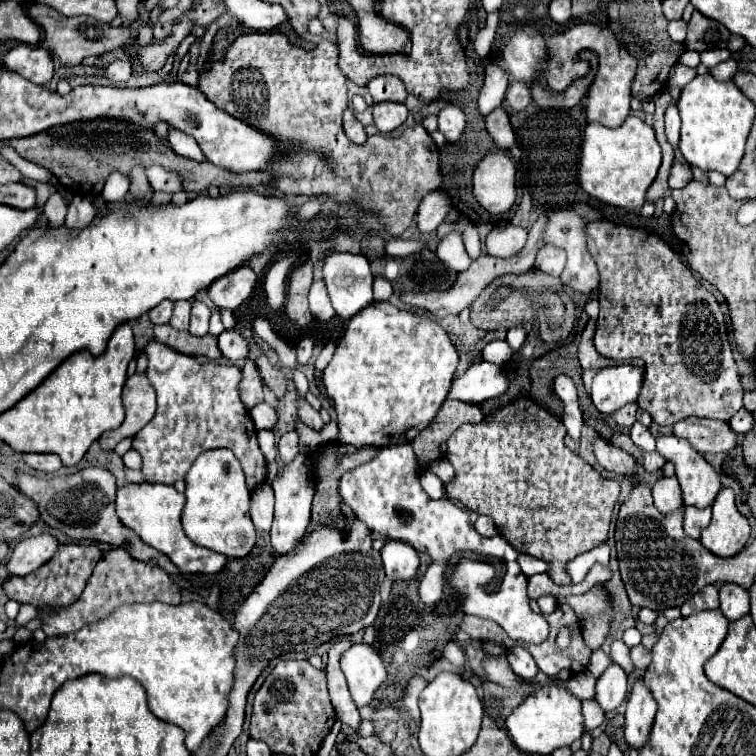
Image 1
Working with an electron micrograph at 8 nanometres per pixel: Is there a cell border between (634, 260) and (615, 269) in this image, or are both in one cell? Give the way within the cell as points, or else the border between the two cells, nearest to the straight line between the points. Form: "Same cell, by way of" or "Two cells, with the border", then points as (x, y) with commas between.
Same cell, by way of (621, 258)

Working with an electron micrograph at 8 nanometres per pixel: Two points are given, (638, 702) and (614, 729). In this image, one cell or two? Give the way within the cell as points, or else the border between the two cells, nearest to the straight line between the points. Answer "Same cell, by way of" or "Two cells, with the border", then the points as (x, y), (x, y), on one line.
Two cells, with the border (624, 714), (624, 736), (627, 745), (630, 747)

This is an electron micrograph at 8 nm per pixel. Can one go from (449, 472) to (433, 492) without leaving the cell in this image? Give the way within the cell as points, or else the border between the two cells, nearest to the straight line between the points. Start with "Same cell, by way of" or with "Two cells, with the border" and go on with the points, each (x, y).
Two cells, with the border (423, 469), (431, 470), (433, 473), (435, 473), (437, 477), (439, 477), (439, 479), (446, 486)

